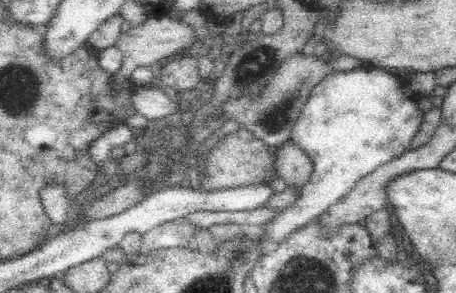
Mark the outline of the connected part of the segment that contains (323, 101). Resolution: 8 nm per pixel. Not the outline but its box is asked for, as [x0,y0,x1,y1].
[265,67,425,247]

